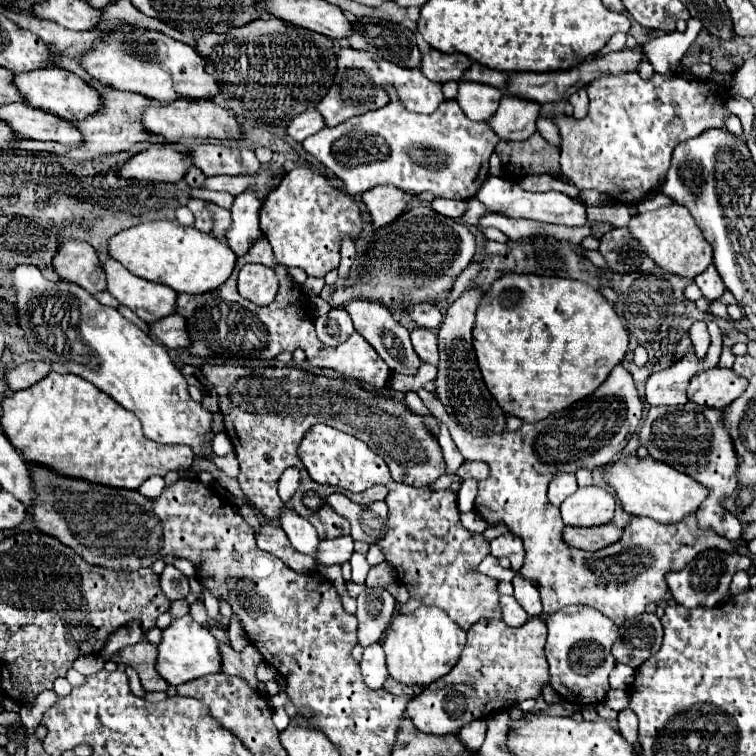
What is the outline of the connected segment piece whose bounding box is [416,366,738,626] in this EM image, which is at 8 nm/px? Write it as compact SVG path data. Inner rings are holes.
M616 366L598 390L570 408L538 422L524 422L516 432L504 430L488 438L468 434L452 422L435 393L424 388L416 393L432 414L444 414L442 422L448 426L452 440L466 460L484 460L490 466L490 476L478 484L474 510L488 526L504 524L512 534L522 538L526 560L520 574L538 586L544 616L576 604L590 606L616 626L622 626L624 620L642 614L648 602L662 602L668 592L664 578L668 570L680 570L680 566L712 546L718 546L718 550L734 550L738 544L718 534L700 534L694 516L676 524L660 524L634 516L616 544L596 552L586 552L564 542L560 510L552 506L546 496L550 480L560 472L576 472L580 468L600 470L612 464L642 418L642 402L634 388L632 374L622 366Z

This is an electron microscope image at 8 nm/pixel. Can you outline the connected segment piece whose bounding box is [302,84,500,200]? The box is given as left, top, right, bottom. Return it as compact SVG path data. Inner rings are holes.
M390 84L385 89L391 100L378 110L350 118L334 128L322 128L308 136L302 146L332 174L336 174L350 196L374 186L392 184L406 194L432 192L452 200L470 200L488 180L488 160L500 138L486 122L470 120L454 100L446 100L432 114L408 112Z

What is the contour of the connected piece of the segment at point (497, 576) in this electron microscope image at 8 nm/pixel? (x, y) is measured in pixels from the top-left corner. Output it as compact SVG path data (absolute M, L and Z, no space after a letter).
M488 554L488 556L480 562L478 570L480 570L482 574L494 578L494 580L512 580L512 578L514 578L514 572L502 568L502 566L498 564L498 560L496 560L492 554Z

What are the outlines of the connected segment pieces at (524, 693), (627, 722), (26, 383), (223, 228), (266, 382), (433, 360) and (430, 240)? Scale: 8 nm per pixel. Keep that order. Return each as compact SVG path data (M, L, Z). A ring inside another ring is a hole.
M530 618L518 628L502 620L476 622L476 626L468 630L468 640L458 664L452 672L438 678L410 700L408 718L426 734L458 734L462 726L474 720L488 720L498 710L538 696L540 688L550 680L544 644L546 624L540 618Z
M626 708L618 714L618 730L620 730L620 734L624 734L624 738L628 742L632 742L632 746L636 746L640 750L640 746L638 746L638 718L632 714L630 708Z
M24 362L24 364L18 364L18 366L10 368L4 374L4 382L8 384L8 388L12 392L16 392L16 390L30 388L40 378L44 378L48 372L50 372L48 362Z
M206 202L206 208L208 208L208 212L212 214L212 224L214 224L210 234L212 234L214 238L226 242L226 232L230 230L230 220L232 220L230 210L220 208L220 206L214 204L214 202Z
M204 364L202 374L218 392L218 406L224 414L224 422L232 422L230 440L240 462L238 482L248 502L264 514L268 522L278 522L282 510L294 510L304 520L308 520L320 538L338 538L350 534L350 524L346 518L338 516L330 504L322 504L318 510L304 506L302 498L308 490L314 490L320 498L334 492L346 494L358 504L370 504L374 500L384 500L388 494L386 486L372 486L370 490L352 494L340 486L318 484L308 478L308 472L298 456L298 446L304 434L314 424L330 424L348 432L362 442L366 442L376 454L380 454L392 472L394 482L404 482L412 486L430 486L446 472L446 462L442 458L442 448L438 440L426 430L422 418L412 414L402 402L392 402L376 392L362 388L356 380L332 380L324 376L314 376L300 368L280 368L280 366L214 366ZM296 466L302 472L302 484L298 492L288 500L280 500L276 492L276 482L284 468Z
M416 328L412 334L412 346L416 350L416 354L420 356L422 362L428 362L428 364L438 364L438 338L432 330L428 328Z
M420 204L402 212L394 222L376 232L362 254L360 268L348 276L348 282L332 290L328 304L336 308L356 298L374 300L394 308L434 302L452 290L458 274L472 262L474 252L476 240L468 226ZM410 268L442 268L442 276L414 274Z

